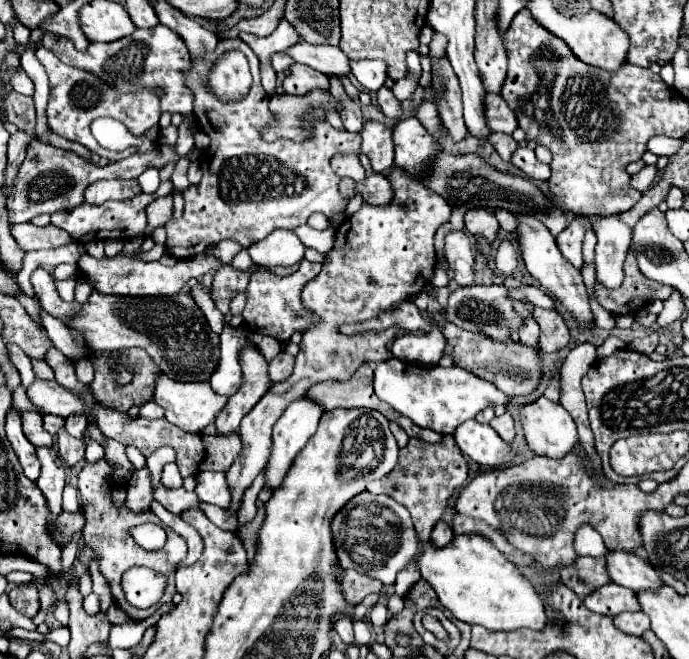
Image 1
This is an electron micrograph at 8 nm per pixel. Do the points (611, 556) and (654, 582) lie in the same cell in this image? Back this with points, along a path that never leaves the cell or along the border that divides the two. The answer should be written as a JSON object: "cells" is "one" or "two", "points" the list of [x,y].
{"cells":"one","points":[[649,583]]}

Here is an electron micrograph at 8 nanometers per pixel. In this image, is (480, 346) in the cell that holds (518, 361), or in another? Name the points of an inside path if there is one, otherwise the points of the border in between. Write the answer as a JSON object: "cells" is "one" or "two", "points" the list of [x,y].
{"cells":"one","points":[[499,353]]}

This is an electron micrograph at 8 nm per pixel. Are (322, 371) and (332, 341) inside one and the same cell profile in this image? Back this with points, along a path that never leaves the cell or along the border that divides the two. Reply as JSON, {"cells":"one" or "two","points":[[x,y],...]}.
{"cells":"one","points":[[320,354]]}

